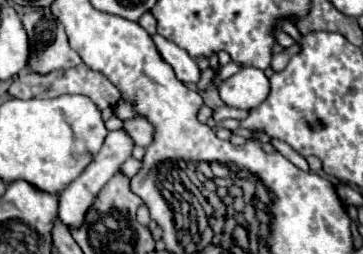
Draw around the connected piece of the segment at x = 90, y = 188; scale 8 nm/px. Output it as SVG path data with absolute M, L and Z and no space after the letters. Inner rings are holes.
M118 129L118 131L112 131L108 133L100 153L94 157L94 161L84 169L84 173L80 173L80 177L76 181L72 181L62 193L60 193L60 213L58 213L58 219L62 225L66 225L68 229L78 229L86 217L86 211L92 207L92 203L96 201L100 189L108 183L108 179L112 175L116 175L120 171L120 165L130 157L132 153L132 139L126 135L124 129Z

